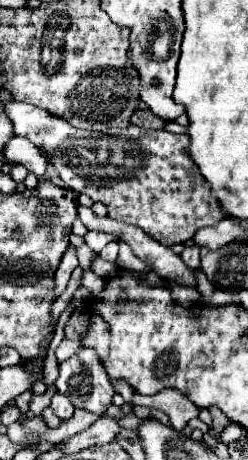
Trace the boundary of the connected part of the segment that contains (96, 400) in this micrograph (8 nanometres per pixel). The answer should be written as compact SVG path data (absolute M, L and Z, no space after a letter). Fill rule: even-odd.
M79 347L73 357L59 365L59 379L55 385L75 407L97 415L103 413L115 393L97 351L91 347Z

